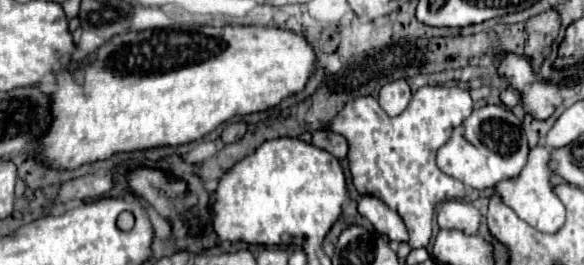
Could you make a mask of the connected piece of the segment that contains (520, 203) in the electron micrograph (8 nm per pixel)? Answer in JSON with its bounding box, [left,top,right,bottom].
[496,148,566,232]

